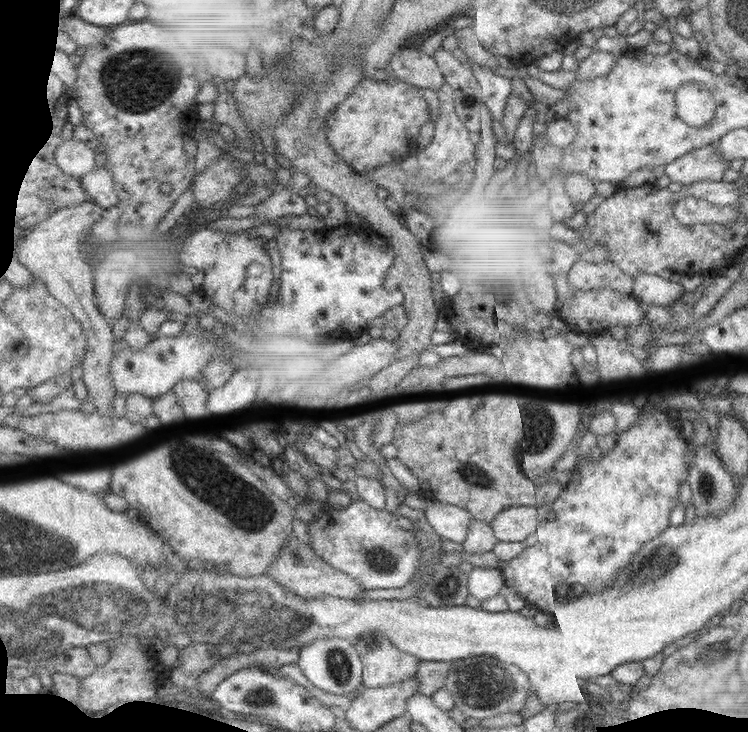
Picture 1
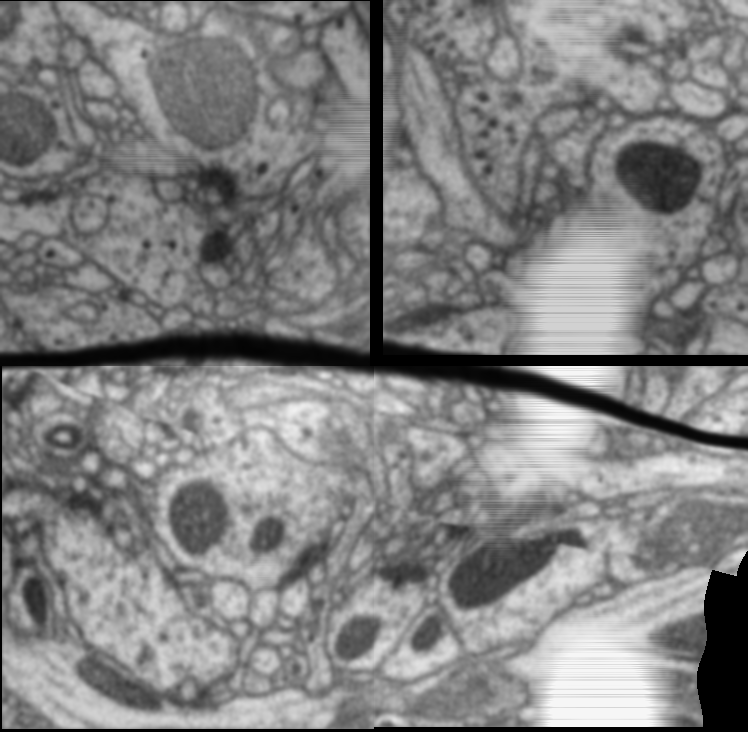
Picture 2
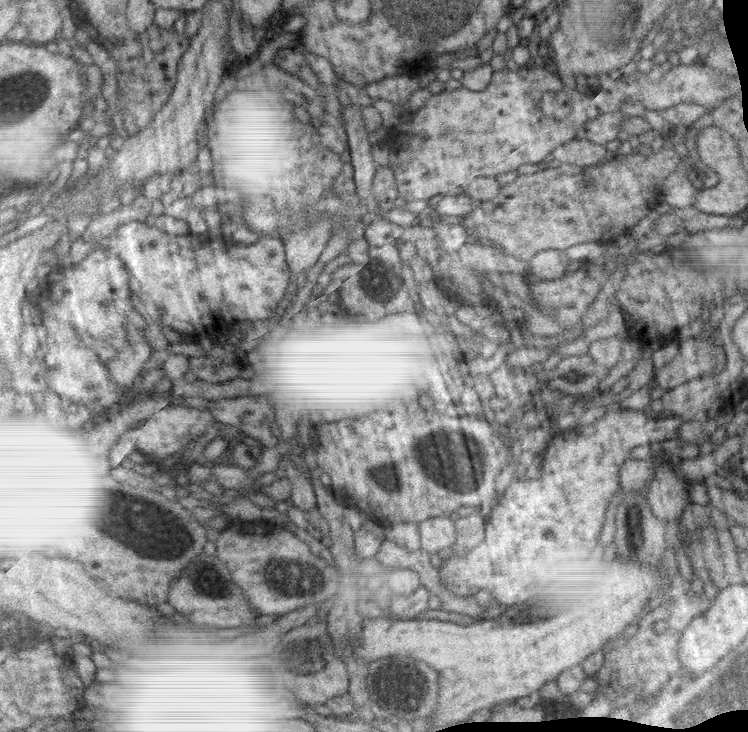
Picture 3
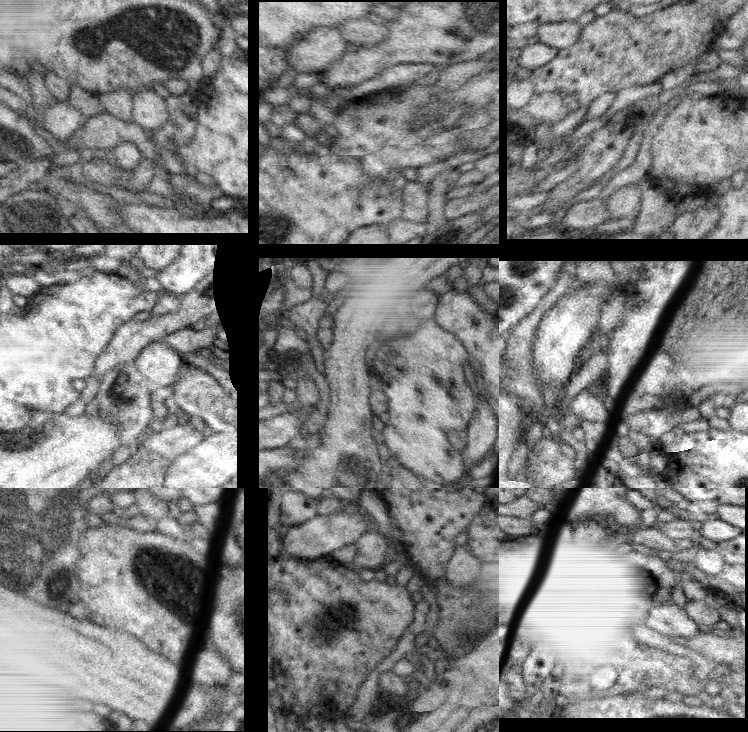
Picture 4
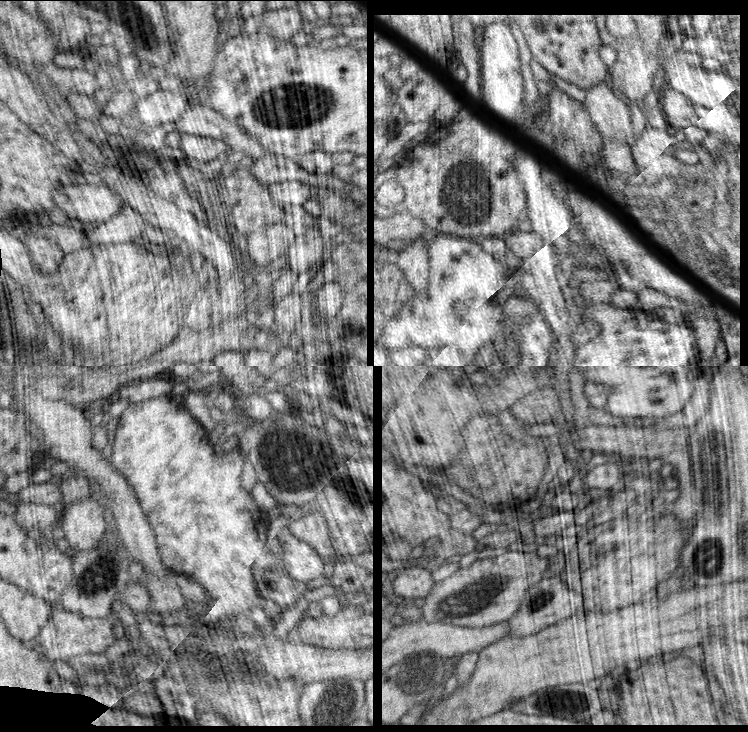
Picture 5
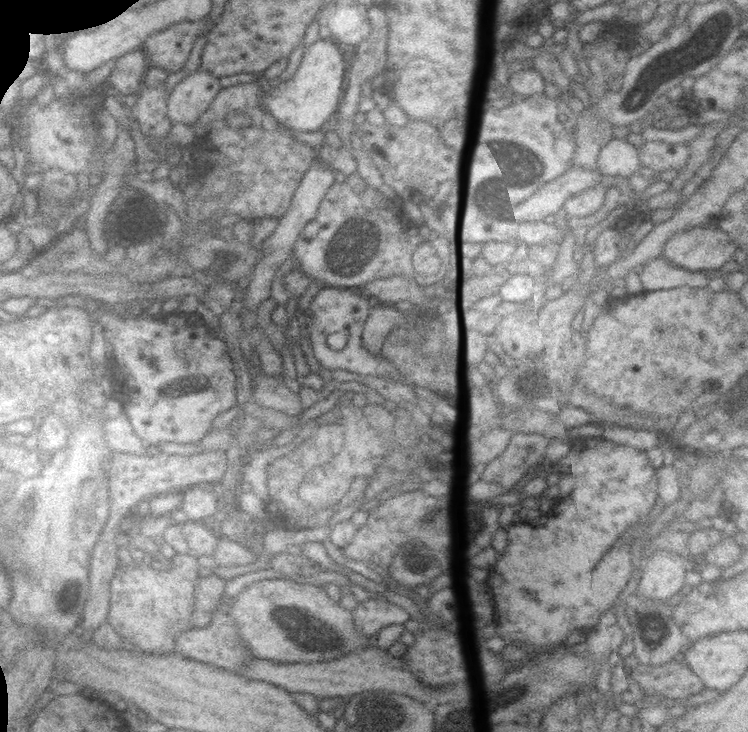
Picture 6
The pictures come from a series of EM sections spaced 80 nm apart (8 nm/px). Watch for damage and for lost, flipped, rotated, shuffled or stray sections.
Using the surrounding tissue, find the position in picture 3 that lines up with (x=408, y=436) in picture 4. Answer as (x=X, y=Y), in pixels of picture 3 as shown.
(x=62, y=365)

